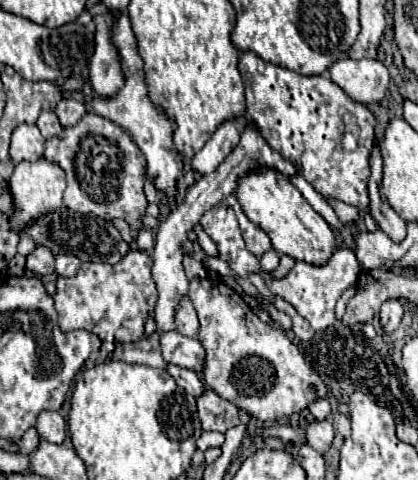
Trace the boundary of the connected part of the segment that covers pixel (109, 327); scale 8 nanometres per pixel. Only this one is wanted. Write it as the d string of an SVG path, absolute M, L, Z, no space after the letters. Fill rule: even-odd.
M133 249L123 263L83 263L79 275L71 279L57 279L55 309L59 313L59 327L63 333L85 329L99 335L103 341L131 343L144 335L145 321L153 316L157 288L151 275L151 257Z

